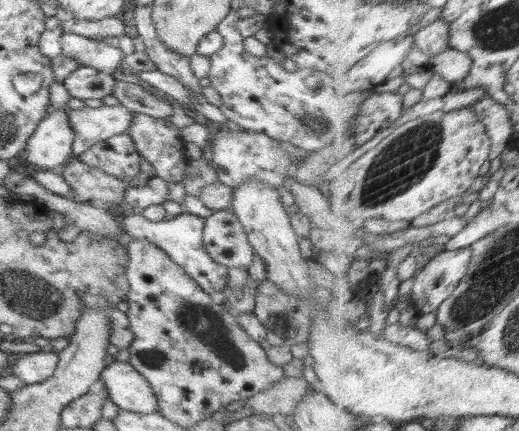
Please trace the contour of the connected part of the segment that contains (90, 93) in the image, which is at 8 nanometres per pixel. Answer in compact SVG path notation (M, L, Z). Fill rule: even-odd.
M77 66L77 69L65 78L64 86L75 99L103 99L112 95L115 79L112 74L93 67Z

